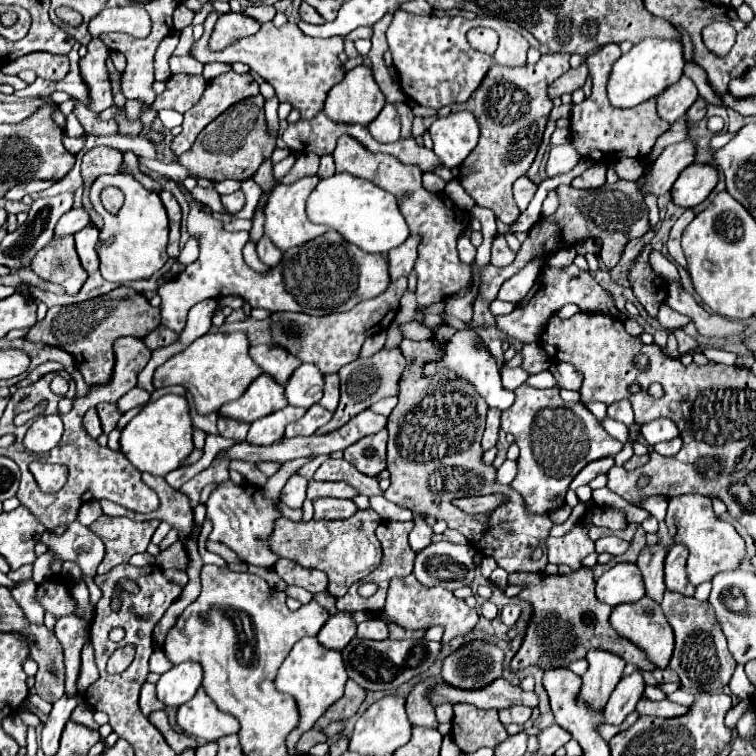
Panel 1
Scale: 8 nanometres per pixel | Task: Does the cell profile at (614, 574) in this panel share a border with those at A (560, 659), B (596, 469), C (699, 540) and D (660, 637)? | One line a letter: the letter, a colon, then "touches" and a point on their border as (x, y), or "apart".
A: touches (598, 598)
B: apart
C: apart
D: touches (629, 601)

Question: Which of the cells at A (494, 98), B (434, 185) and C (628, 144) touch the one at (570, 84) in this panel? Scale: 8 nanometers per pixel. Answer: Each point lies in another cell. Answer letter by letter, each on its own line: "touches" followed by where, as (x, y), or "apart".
A: touches (553, 81)
B: apart
C: touches (587, 66)

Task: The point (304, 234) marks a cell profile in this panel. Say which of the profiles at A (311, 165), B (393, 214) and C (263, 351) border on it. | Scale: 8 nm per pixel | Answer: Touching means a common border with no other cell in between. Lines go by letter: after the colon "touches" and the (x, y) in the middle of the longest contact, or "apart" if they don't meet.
A: touches (297, 179)
B: touches (306, 212)
C: apart

